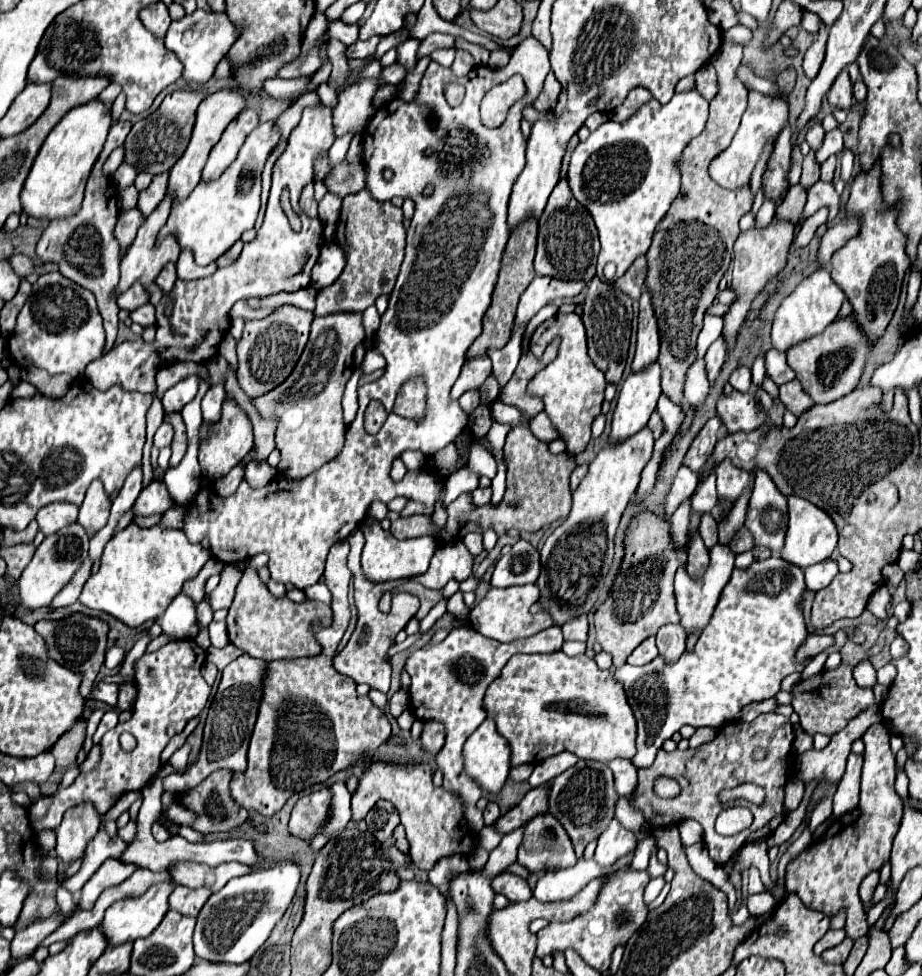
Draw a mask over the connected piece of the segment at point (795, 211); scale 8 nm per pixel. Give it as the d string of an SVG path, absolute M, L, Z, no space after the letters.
M801 185L789 187L785 199L775 209L775 219L777 221L793 221L797 225L801 221L805 201L807 201L807 191Z

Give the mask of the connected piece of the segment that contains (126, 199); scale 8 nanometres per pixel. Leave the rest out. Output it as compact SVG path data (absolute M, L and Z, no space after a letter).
M131 185L131 187L127 187L123 193L121 193L121 199L119 199L119 203L121 203L121 211L129 211L129 209L133 209L135 205L137 205L137 197L139 197L139 191Z

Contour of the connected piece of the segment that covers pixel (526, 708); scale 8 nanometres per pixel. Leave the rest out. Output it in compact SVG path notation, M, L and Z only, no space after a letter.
M563 651L555 653L517 653L507 661L501 675L489 685L485 699L485 713L495 721L499 735L503 735L513 745L511 765L539 763L549 755L571 751L581 759L607 763L611 759L633 759L635 755L635 717L627 703L621 683L613 679L611 671L601 671L593 659L587 655L567 657Z

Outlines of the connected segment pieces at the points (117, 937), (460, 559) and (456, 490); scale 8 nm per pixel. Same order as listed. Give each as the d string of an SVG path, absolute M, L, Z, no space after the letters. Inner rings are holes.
M163 883L163 885L153 885L147 893L143 893L141 897L135 897L135 899L123 899L123 901L117 901L113 903L107 911L105 911L105 917L101 921L101 931L103 935L107 937L107 943L113 947L113 945L121 945L121 943L133 943L135 939L139 937L149 937L155 929L157 929L157 923L161 923L163 915L167 913L167 897L171 895L173 891L173 885L169 883Z
M457 541L439 547L431 559L429 569L423 575L411 577L411 581L417 581L427 589L441 589L449 579L467 579L471 575L471 567L473 555L469 555L467 547L461 541Z
M455 471L447 477L447 495L445 495L445 503L451 503L453 499L457 499L461 493L469 493L469 491L475 491L477 489L477 481L479 481L479 475L471 473L471 471Z

